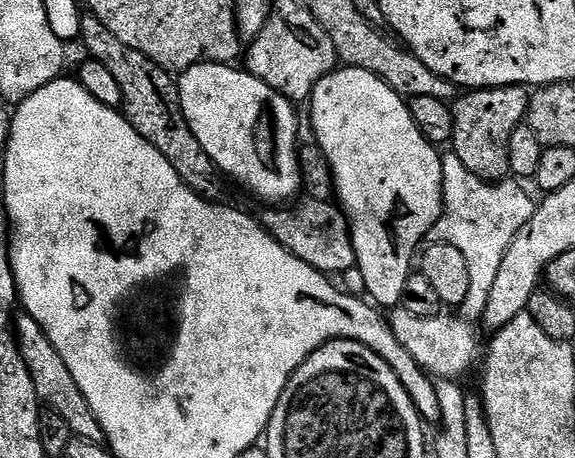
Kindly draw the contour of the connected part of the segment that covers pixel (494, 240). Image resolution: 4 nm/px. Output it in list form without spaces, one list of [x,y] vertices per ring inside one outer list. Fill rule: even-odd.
[[[447,151],[442,154],[444,209],[440,219],[429,231],[429,243],[450,243],[467,257],[467,270],[471,272],[471,289],[467,292],[467,301],[459,308],[460,318],[466,321],[477,321],[487,309],[487,300],[491,297],[491,288],[495,276],[499,273],[499,264],[503,261],[503,253],[515,241],[515,233],[523,229],[533,216],[535,199],[524,191],[517,181],[485,183],[457,154]]]

